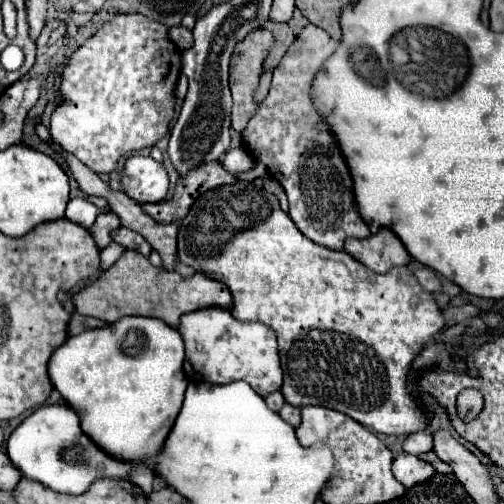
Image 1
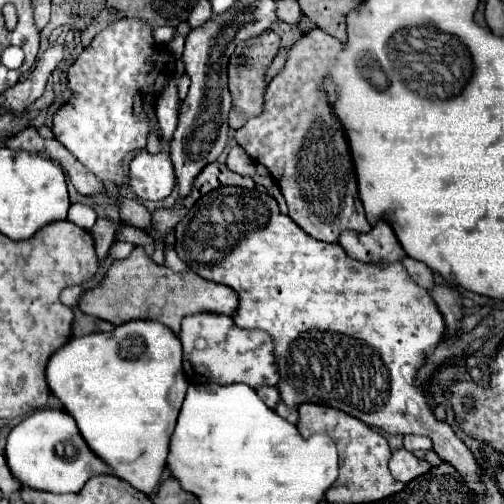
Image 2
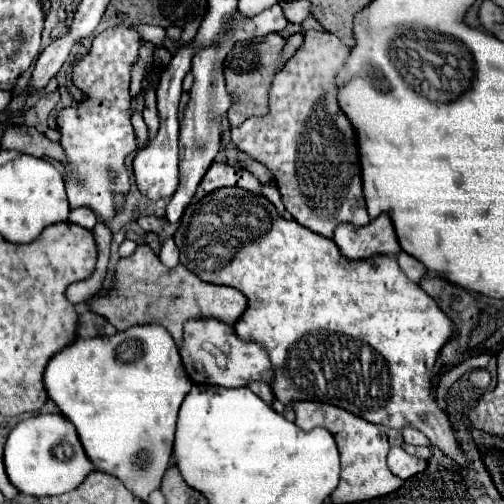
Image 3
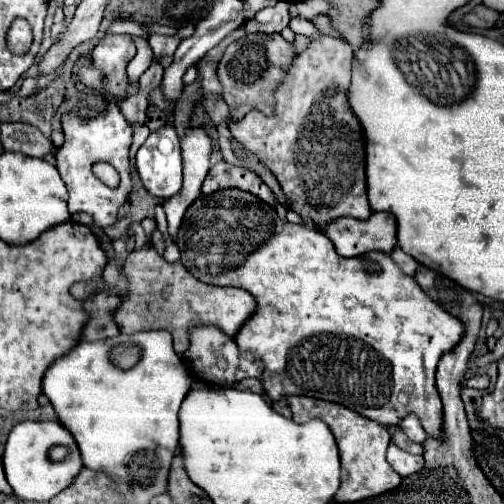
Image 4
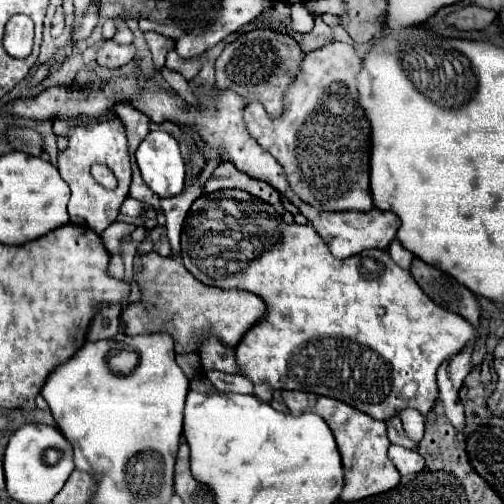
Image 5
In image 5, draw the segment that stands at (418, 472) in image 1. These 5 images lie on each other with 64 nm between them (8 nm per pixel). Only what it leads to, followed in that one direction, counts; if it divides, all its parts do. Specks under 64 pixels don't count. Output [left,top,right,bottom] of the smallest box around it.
[388,446,424,476]

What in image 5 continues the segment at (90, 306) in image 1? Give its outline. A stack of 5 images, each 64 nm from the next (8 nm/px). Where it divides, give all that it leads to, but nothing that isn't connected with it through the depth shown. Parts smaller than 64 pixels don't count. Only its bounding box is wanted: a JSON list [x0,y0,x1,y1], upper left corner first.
[122,252,266,354]

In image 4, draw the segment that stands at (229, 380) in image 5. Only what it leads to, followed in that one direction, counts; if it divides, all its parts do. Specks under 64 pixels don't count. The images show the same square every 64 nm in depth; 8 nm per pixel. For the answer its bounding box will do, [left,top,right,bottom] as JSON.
[236,378,266,396]

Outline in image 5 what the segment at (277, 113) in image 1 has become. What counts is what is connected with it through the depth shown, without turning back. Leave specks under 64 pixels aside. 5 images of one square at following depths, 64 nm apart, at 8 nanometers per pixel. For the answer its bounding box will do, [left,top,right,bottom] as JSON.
[244,4,374,212]

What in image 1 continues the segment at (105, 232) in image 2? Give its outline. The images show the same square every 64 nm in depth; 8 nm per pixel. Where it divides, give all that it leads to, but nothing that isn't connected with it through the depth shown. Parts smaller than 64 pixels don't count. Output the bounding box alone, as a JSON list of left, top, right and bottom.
[90,211,120,248]

